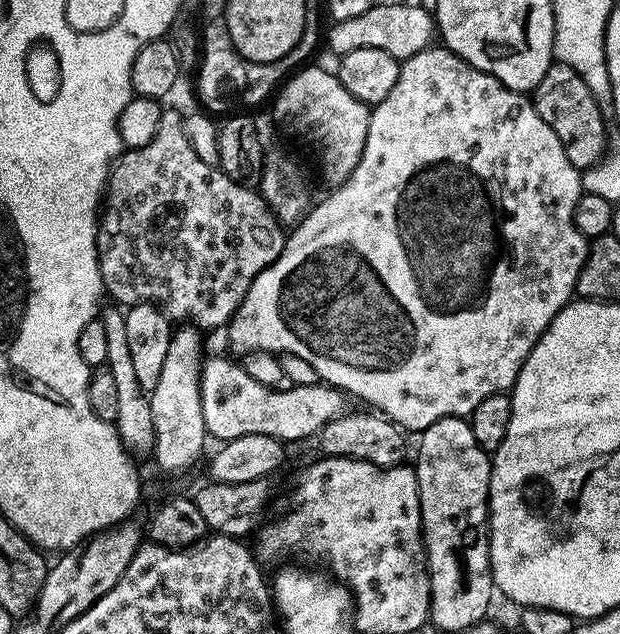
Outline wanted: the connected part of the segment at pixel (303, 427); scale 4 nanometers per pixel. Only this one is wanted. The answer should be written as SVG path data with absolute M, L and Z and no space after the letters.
M204 358L201 373L201 413L205 419L208 436L212 440L226 441L237 437L249 437L251 433L263 433L265 437L277 437L284 441L290 439L307 439L318 436L329 421L341 417L347 410L348 396L337 387L328 387L320 381L313 385L292 385L288 391L278 391L261 385L249 377L246 366L230 363L227 359Z

